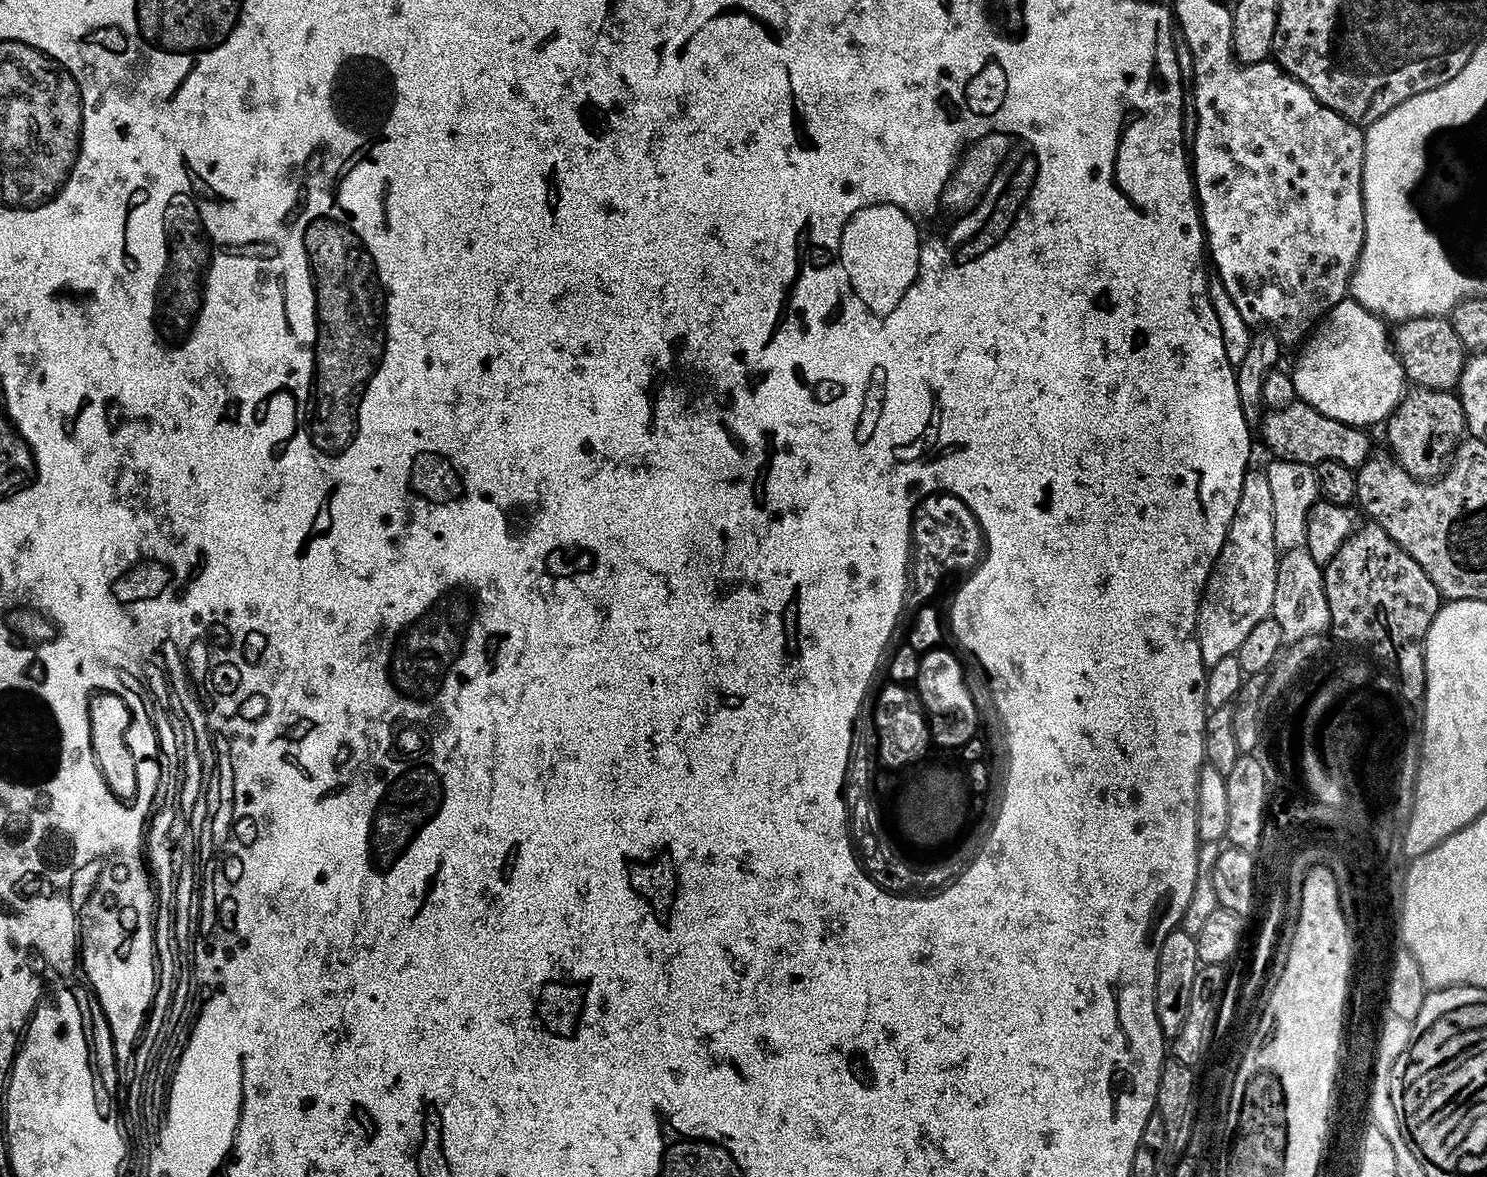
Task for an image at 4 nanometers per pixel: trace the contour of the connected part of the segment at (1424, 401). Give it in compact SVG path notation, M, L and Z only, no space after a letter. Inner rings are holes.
M1416 390L1405 399L1387 421L1389 448L1402 459L1406 468L1422 470L1426 466L1424 456L1412 456L1428 452L1428 447L1439 436L1461 436L1467 429L1465 410L1461 397L1448 392Z

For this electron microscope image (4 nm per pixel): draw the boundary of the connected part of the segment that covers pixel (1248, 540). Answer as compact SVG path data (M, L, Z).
M1249 473L1243 484L1242 496L1228 516L1228 528L1224 528L1224 540L1212 556L1212 564L1206 565L1204 580L1196 588L1196 605L1190 614L1188 641L1196 639L1200 644L1201 656L1205 665L1219 663L1223 658L1233 657L1239 653L1241 646L1251 639L1252 630L1256 629L1266 618L1271 617L1277 588L1277 576L1280 566L1280 551L1273 545L1272 500L1268 484L1263 473Z

